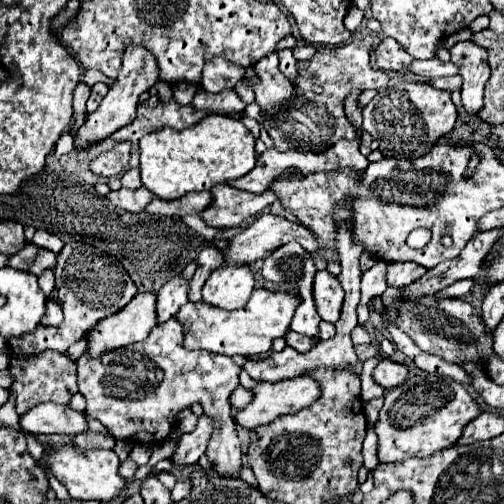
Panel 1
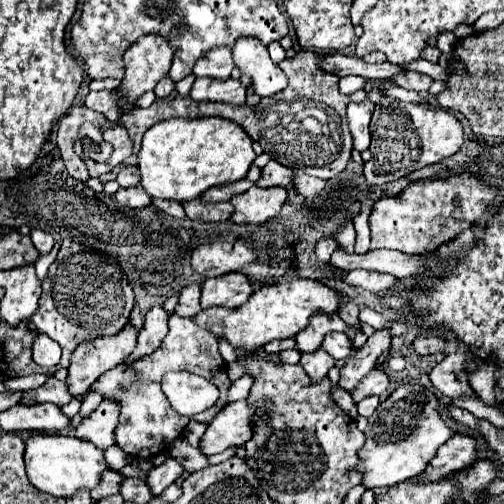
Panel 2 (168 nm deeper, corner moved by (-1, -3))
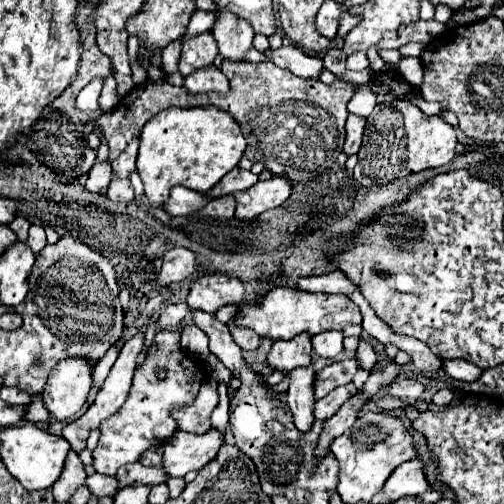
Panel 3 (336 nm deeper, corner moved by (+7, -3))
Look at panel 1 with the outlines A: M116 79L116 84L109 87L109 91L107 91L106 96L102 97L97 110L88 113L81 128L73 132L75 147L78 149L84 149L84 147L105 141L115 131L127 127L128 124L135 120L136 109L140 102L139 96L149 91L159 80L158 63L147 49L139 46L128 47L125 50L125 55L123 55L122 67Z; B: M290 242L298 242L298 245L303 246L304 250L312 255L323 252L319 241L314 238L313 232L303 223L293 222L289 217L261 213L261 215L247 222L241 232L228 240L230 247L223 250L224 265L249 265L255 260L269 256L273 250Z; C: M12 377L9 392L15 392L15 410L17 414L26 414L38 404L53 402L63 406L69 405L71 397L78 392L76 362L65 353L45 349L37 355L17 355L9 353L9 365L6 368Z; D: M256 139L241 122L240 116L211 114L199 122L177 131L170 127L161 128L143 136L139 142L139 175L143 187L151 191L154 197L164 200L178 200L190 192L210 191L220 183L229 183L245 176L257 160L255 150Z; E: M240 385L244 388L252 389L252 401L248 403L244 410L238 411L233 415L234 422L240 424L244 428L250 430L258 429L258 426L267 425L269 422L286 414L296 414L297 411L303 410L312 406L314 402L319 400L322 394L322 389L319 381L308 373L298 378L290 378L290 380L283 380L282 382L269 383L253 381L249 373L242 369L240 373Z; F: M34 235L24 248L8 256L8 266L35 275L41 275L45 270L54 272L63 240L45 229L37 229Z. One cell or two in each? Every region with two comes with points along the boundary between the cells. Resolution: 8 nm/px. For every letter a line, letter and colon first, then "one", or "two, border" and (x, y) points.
A: one
B: one
C: one
D: one
E: one
F: two, border (31, 243), (45, 249), (58, 254)

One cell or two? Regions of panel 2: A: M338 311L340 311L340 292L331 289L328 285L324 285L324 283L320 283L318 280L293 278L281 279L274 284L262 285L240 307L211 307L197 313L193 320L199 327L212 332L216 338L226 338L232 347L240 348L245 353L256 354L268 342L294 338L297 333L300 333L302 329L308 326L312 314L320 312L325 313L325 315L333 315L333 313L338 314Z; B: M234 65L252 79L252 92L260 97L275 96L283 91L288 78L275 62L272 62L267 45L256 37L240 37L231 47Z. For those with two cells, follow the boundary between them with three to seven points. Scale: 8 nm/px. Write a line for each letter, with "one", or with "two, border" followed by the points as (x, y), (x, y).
A: one
B: one

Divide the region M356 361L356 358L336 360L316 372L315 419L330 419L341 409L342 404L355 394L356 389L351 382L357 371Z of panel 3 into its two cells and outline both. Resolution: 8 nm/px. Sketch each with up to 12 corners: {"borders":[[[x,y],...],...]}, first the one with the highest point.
{"borders":[[[356,358],[336,360],[316,372],[317,399],[351,385]],[[347,384],[317,399],[315,419],[330,419],[355,392]]]}

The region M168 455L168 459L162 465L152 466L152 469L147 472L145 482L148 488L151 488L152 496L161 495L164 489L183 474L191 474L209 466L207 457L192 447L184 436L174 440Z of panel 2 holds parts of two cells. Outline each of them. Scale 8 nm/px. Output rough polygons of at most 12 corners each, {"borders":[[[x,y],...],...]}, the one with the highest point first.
{"borders":[[[184,436],[174,440],[168,455],[186,475],[209,466],[207,457]],[[176,458],[152,466],[145,482],[158,497],[178,477],[185,474]]]}

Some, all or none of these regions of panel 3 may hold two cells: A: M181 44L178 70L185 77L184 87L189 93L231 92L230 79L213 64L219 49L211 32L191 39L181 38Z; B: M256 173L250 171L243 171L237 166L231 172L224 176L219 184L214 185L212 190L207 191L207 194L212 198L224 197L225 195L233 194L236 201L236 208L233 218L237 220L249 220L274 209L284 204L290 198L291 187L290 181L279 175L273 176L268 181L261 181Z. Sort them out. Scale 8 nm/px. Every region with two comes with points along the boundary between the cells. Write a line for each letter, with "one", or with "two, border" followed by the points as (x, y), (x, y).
A: two, border (213, 64), (191, 72), (185, 78)
B: two, border (260, 181), (244, 190), (237, 190), (233, 194)

